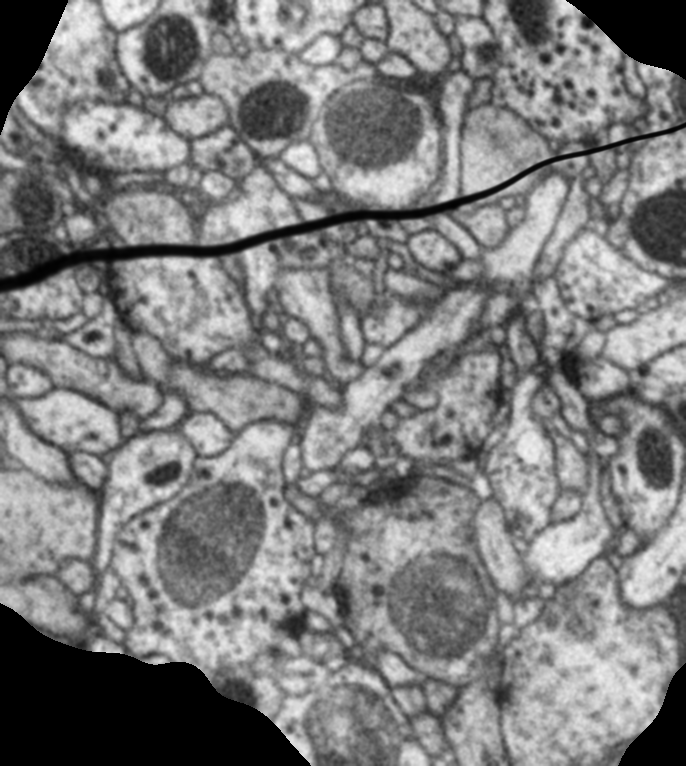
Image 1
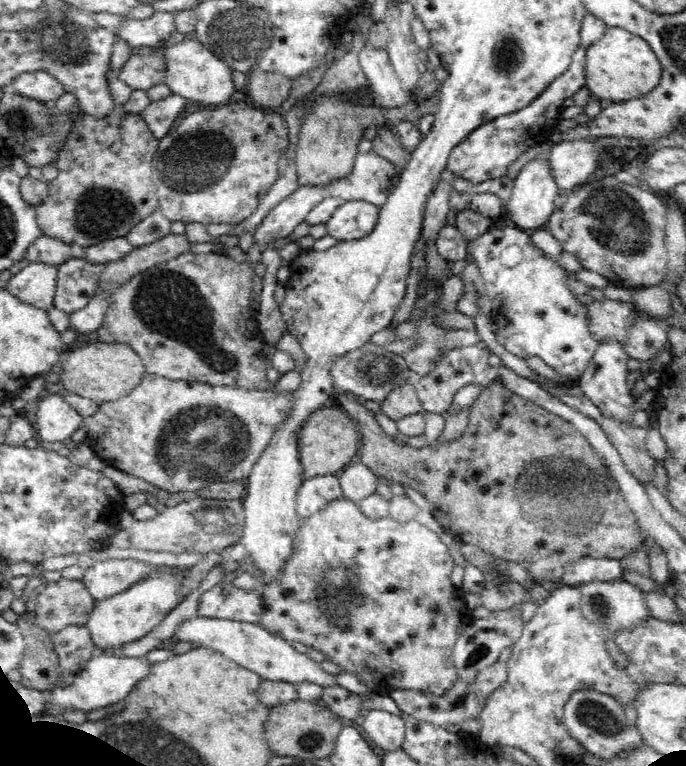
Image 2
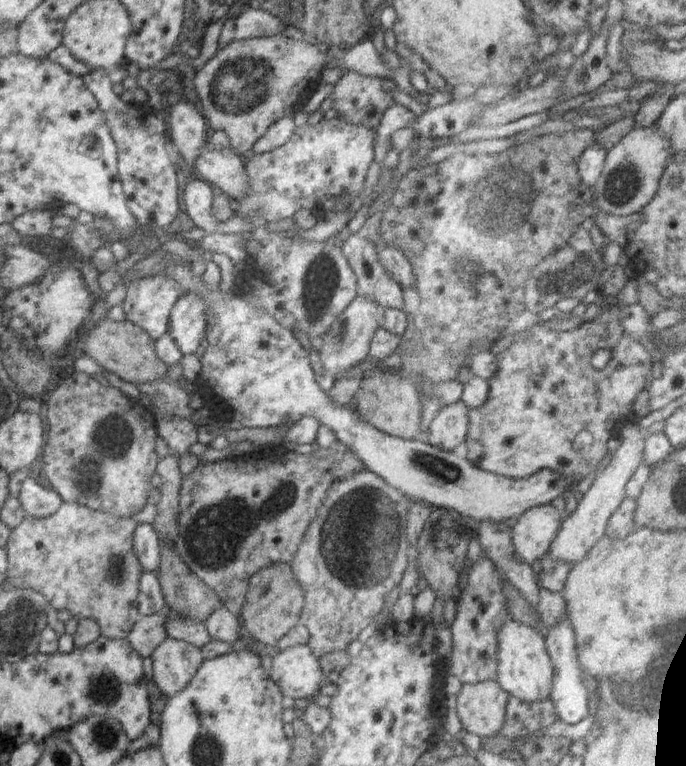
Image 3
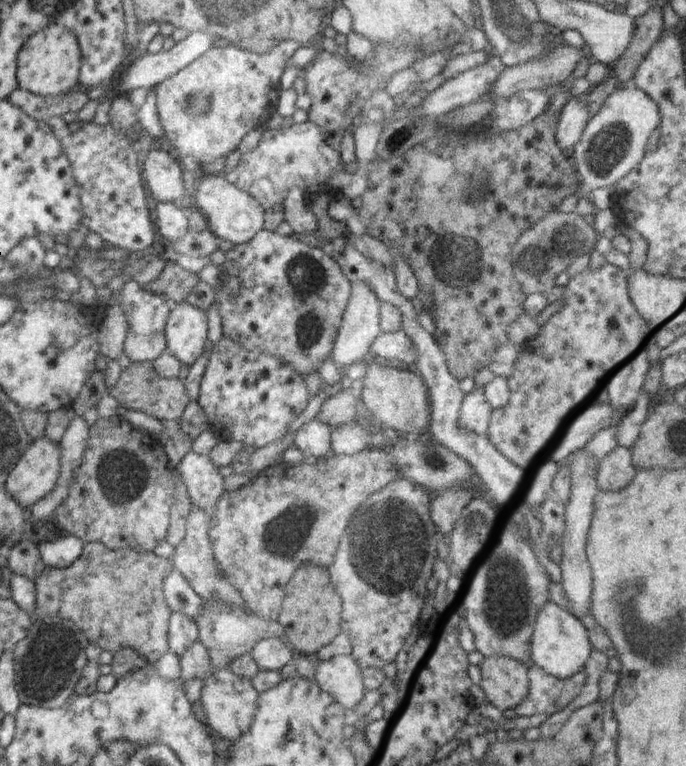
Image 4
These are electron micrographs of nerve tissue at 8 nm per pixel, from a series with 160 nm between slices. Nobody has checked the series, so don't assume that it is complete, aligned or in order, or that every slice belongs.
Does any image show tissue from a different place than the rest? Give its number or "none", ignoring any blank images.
none

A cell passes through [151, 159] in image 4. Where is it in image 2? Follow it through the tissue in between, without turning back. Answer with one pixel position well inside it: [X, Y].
[571, 162]

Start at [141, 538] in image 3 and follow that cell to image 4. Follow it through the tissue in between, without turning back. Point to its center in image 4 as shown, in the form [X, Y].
[182, 600]

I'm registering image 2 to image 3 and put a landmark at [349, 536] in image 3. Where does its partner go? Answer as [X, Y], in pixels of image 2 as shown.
[196, 426]

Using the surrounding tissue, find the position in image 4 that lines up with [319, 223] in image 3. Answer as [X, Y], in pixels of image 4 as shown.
[304, 231]

